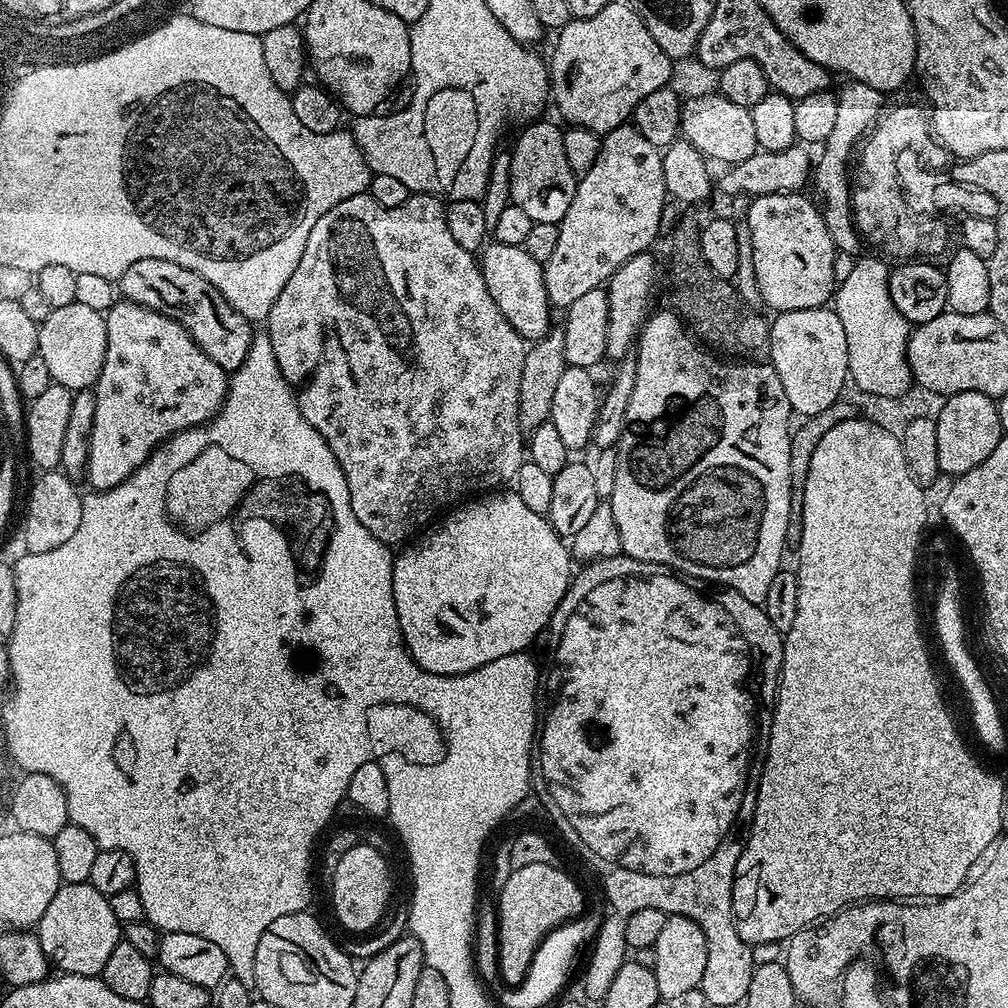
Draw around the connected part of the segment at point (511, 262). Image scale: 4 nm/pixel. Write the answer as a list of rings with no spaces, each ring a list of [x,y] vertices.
[[[495,242],[483,249],[478,263],[486,290],[490,290],[490,298],[494,298],[506,322],[510,322],[510,326],[514,326],[514,330],[518,330],[518,334],[528,342],[538,341],[547,335],[553,323],[554,309],[546,294],[543,264],[530,258],[523,246],[506,246]]]

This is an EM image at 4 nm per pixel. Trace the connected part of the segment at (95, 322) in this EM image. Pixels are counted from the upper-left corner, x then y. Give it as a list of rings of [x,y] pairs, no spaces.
[[[71,304],[51,309],[49,317],[38,324],[38,355],[46,362],[53,384],[66,386],[74,394],[91,389],[102,374],[102,364],[106,362],[106,322],[105,313],[90,306]]]

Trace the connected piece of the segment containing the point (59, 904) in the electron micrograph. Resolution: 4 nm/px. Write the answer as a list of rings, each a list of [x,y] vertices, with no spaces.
[[[61,883],[38,925],[42,950],[61,973],[70,976],[100,976],[114,946],[121,943],[120,931],[122,925],[110,910],[108,897],[98,894],[90,883]]]

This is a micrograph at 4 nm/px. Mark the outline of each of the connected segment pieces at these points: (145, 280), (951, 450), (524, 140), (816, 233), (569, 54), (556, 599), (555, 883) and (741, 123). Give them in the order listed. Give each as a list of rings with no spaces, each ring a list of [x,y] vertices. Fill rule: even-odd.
[[[142,258],[142,262],[134,262],[121,274],[118,281],[118,292],[123,299],[134,302],[138,306],[146,306],[174,322],[178,322],[198,342],[198,346],[218,366],[231,374],[246,362],[246,354],[252,345],[254,335],[253,321],[247,320],[202,274],[194,270],[186,270],[186,266],[178,266],[178,262],[166,262],[162,258]]]
[[[963,392],[947,397],[942,412],[936,417],[938,426],[938,466],[941,473],[955,478],[963,472],[974,470],[986,458],[994,446],[998,446],[1001,436],[1005,435],[1005,428],[998,422],[997,401],[986,394],[977,392]]]
[[[540,120],[532,124],[510,148],[510,190],[511,203],[522,206],[534,222],[560,223],[560,219],[570,210],[570,202],[576,193],[577,173],[570,170],[566,162],[564,134],[559,123],[551,124]]]
[[[799,191],[770,193],[765,196],[755,197],[749,206],[747,221],[750,226],[751,241],[753,242],[753,264],[754,273],[757,274],[757,290],[760,291],[761,298],[765,305],[776,308],[777,313],[793,312],[794,310],[806,310],[807,308],[823,308],[833,299],[834,285],[837,283],[834,278],[834,258],[836,257],[837,248],[827,232],[826,222],[821,215],[821,209],[815,203],[804,197]]]
[[[610,2],[602,10],[598,10],[598,14],[594,14],[590,18],[573,18],[566,27],[559,29],[555,33],[556,45],[552,48],[552,60],[547,61],[548,65],[548,82],[550,85],[551,103],[556,103],[556,108],[560,111],[559,119],[565,125],[574,128],[585,128],[591,132],[599,132],[601,134],[614,130],[619,124],[629,123],[632,111],[638,106],[638,102],[642,102],[642,98],[646,98],[646,94],[654,94],[654,90],[669,87],[671,78],[671,70],[673,61],[662,50],[662,46],[658,46],[658,42],[654,42],[654,38],[650,38],[650,30],[646,30],[646,26],[642,22],[642,18],[638,18],[638,14],[633,10],[627,2]]]
[[[496,490],[491,494],[469,499],[459,506],[453,507],[448,514],[448,520],[442,521],[443,519],[441,519],[439,523],[432,526],[437,526],[437,528],[429,527],[423,533],[424,540],[418,541],[417,544],[409,543],[403,549],[405,552],[401,556],[397,555],[392,561],[392,593],[394,594],[394,606],[398,614],[400,633],[404,639],[404,644],[408,647],[408,653],[412,655],[413,662],[419,668],[439,676],[457,676],[473,672],[478,670],[478,666],[486,666],[486,662],[494,662],[494,658],[506,658],[506,654],[531,649],[530,646],[535,642],[536,635],[544,627],[547,629],[551,625],[552,615],[556,613],[556,608],[562,602],[574,575],[569,545],[552,529],[552,525],[545,517],[534,514],[534,510],[527,508],[522,503],[522,498],[518,498],[518,494],[514,490]]]
[[[535,864],[512,869],[510,878],[499,885],[500,902],[498,900],[498,937],[497,966],[500,979],[505,985],[520,985],[530,970],[534,961],[534,954],[539,944],[556,928],[561,927],[569,920],[575,920],[585,911],[584,892],[563,872],[563,867],[555,864]]]
[[[718,92],[687,98],[681,105],[681,133],[707,159],[724,162],[726,166],[738,164],[757,152],[754,120],[749,108],[737,106]]]

